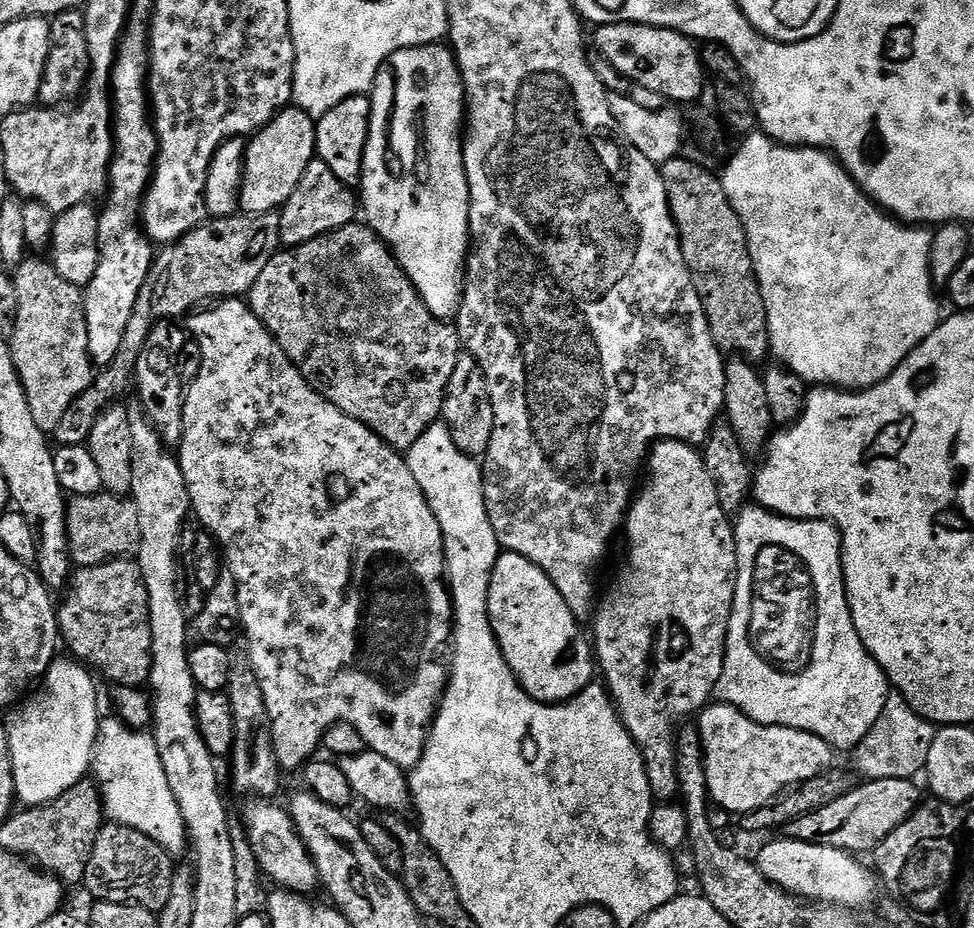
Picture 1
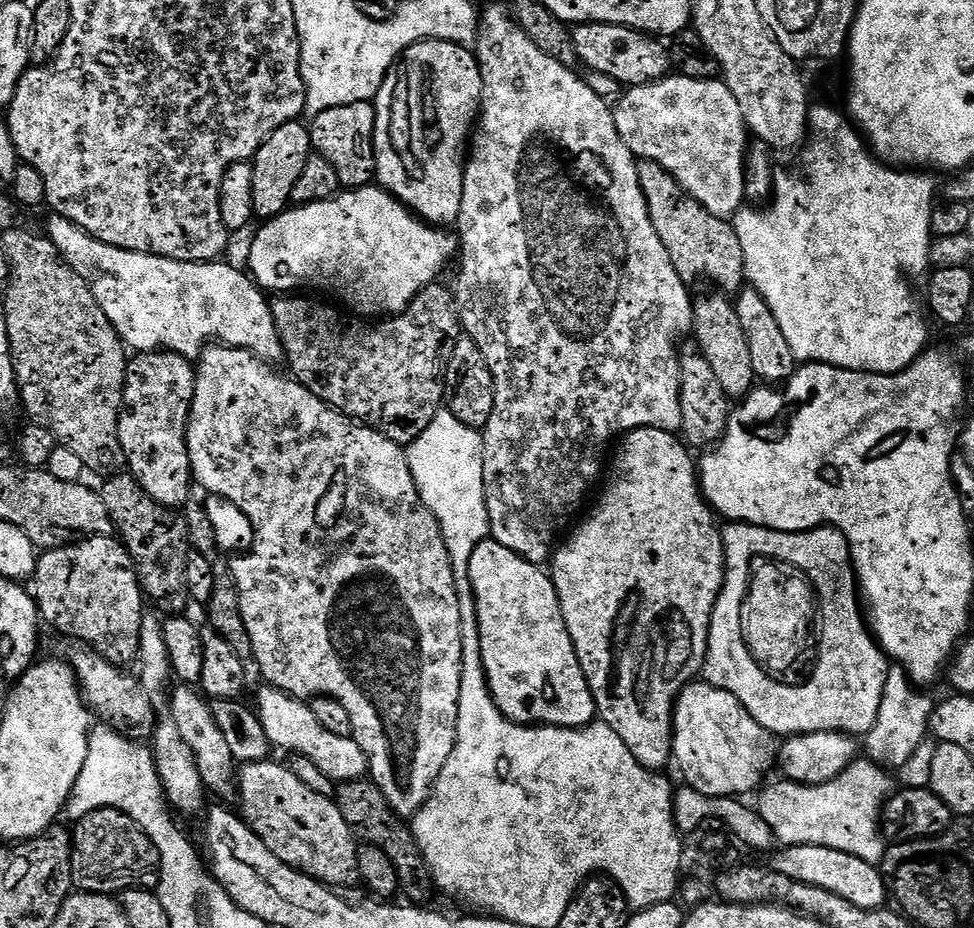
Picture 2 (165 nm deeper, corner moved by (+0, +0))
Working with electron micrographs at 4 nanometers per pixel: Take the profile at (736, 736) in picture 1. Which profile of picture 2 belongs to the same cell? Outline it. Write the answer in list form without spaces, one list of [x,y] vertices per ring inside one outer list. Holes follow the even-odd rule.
[[[693,682],[676,700],[676,711],[672,714],[672,755],[675,767],[680,767],[684,775],[683,783],[687,787],[701,792],[703,796],[741,798],[747,792],[755,793],[765,783],[764,775],[771,770],[772,763],[776,764],[778,760],[778,740],[765,728],[758,726],[754,718],[750,718],[734,694],[718,690],[707,682]]]

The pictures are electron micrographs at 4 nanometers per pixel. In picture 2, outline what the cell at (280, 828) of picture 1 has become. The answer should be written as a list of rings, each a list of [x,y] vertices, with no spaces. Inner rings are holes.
[[[176,687],[170,692],[170,714],[182,733],[182,740],[186,742],[186,746],[190,746],[198,762],[198,774],[205,789],[209,793],[217,792],[224,800],[230,799],[231,796],[233,799],[238,792],[238,763],[231,754],[222,727],[215,721],[211,703],[195,687]]]

